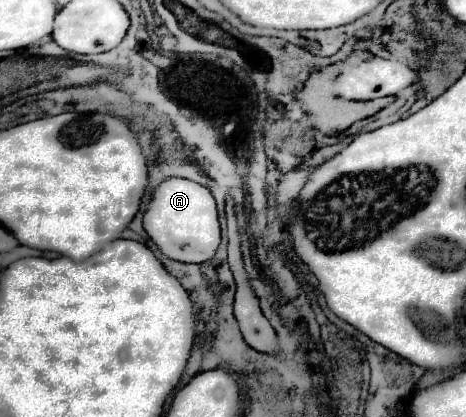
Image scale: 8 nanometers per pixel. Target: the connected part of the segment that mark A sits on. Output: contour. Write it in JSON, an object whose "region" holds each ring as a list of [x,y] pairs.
{"region":[[[167,178],[155,188],[143,214],[143,228],[159,250],[177,262],[205,262],[213,258],[221,240],[215,198],[207,188],[185,178]]]}

